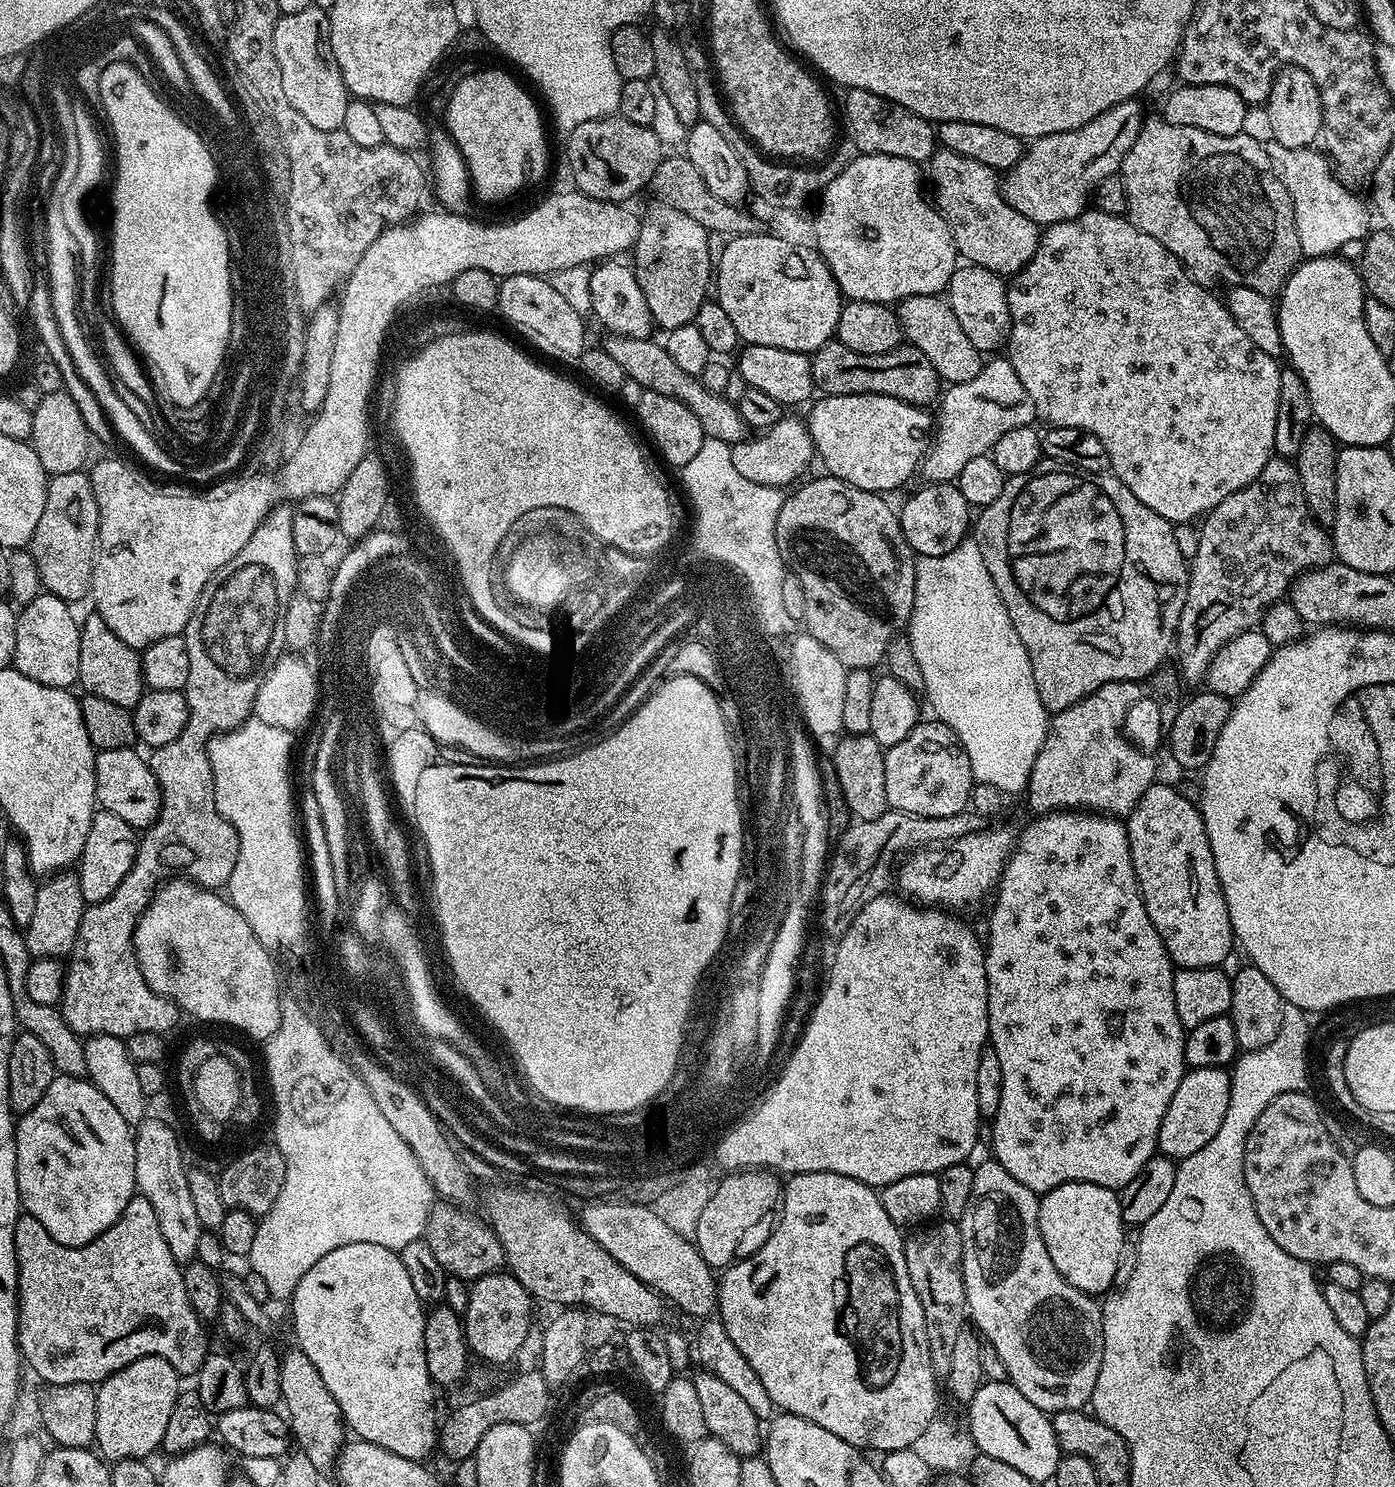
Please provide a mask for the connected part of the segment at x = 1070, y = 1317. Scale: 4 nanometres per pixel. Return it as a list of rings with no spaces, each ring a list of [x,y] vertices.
[[[988,1158],[985,1164],[976,1164],[974,1168],[974,1190],[970,1193],[970,1206],[966,1206],[964,1215],[959,1217],[960,1233],[962,1234],[962,1266],[964,1267],[964,1289],[966,1290],[966,1312],[976,1325],[975,1331],[998,1353],[1002,1358],[1002,1366],[1006,1366],[1007,1381],[1013,1384],[1019,1392],[1026,1394],[1034,1406],[1043,1412],[1055,1414],[1066,1410],[1078,1410],[1082,1402],[1092,1398],[1094,1382],[1098,1382],[1098,1370],[1102,1366],[1102,1350],[1104,1349],[1104,1335],[1102,1334],[1102,1318],[1104,1317],[1101,1305],[1082,1290],[1070,1286],[1058,1270],[1054,1270],[1054,1262],[1050,1262],[1050,1254],[1046,1254],[1046,1242],[1042,1242],[1042,1234],[1038,1230],[1038,1206],[1040,1196],[1030,1191],[1018,1178],[1010,1178],[1006,1170],[995,1159]]]

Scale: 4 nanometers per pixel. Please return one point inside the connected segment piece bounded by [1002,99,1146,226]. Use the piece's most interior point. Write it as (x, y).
(1053, 182)

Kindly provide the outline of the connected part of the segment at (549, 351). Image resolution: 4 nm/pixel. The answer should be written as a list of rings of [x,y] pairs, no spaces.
[[[518,274],[517,276],[505,276],[500,280],[499,315],[504,315],[504,320],[516,332],[521,332],[534,347],[556,360],[579,361],[586,347],[584,341],[584,320],[580,312],[552,285],[551,279],[543,276],[531,276],[530,274]]]

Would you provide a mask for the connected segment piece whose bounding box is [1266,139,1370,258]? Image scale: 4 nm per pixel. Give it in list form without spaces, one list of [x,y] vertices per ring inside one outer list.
[[[1273,139],[1267,142],[1266,147],[1268,156],[1272,160],[1273,166],[1276,167],[1276,171],[1279,172],[1292,199],[1294,222],[1298,226],[1298,242],[1301,253],[1305,257],[1331,256],[1341,251],[1340,244],[1348,244],[1351,240],[1360,242],[1369,235],[1368,212],[1364,209],[1363,202],[1356,197],[1359,195],[1353,189],[1342,186],[1342,182],[1338,182],[1335,171],[1323,151],[1316,152],[1315,147],[1291,148],[1290,146],[1282,146]]]

